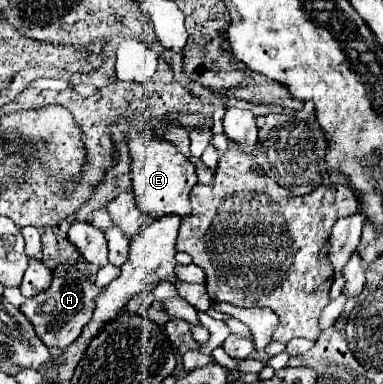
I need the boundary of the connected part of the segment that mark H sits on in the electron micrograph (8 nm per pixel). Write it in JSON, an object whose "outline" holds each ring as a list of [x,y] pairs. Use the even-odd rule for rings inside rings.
{"outline":[[[58,265],[52,271],[50,287],[38,293],[36,297],[26,299],[20,305],[20,311],[34,325],[34,331],[38,333],[38,337],[48,349],[64,349],[66,347],[66,323],[88,323],[94,311],[94,299],[98,297],[98,291],[102,291],[102,287],[92,283],[88,275],[80,271],[78,267]]]}

